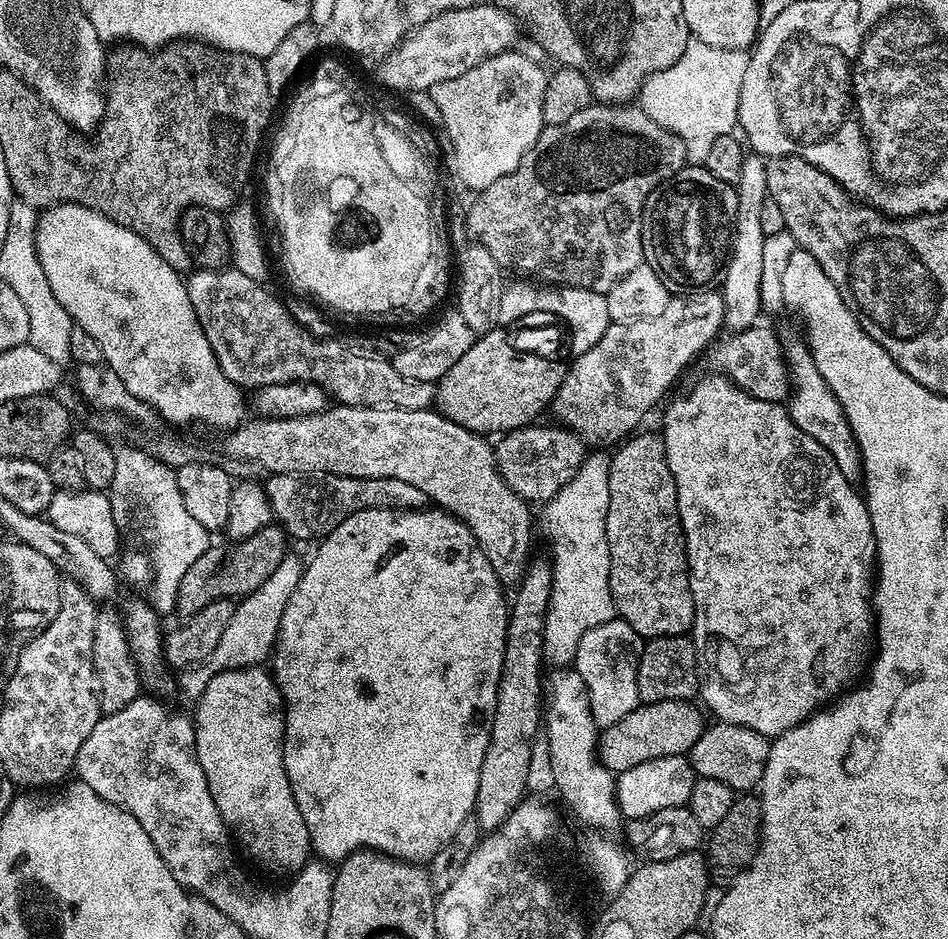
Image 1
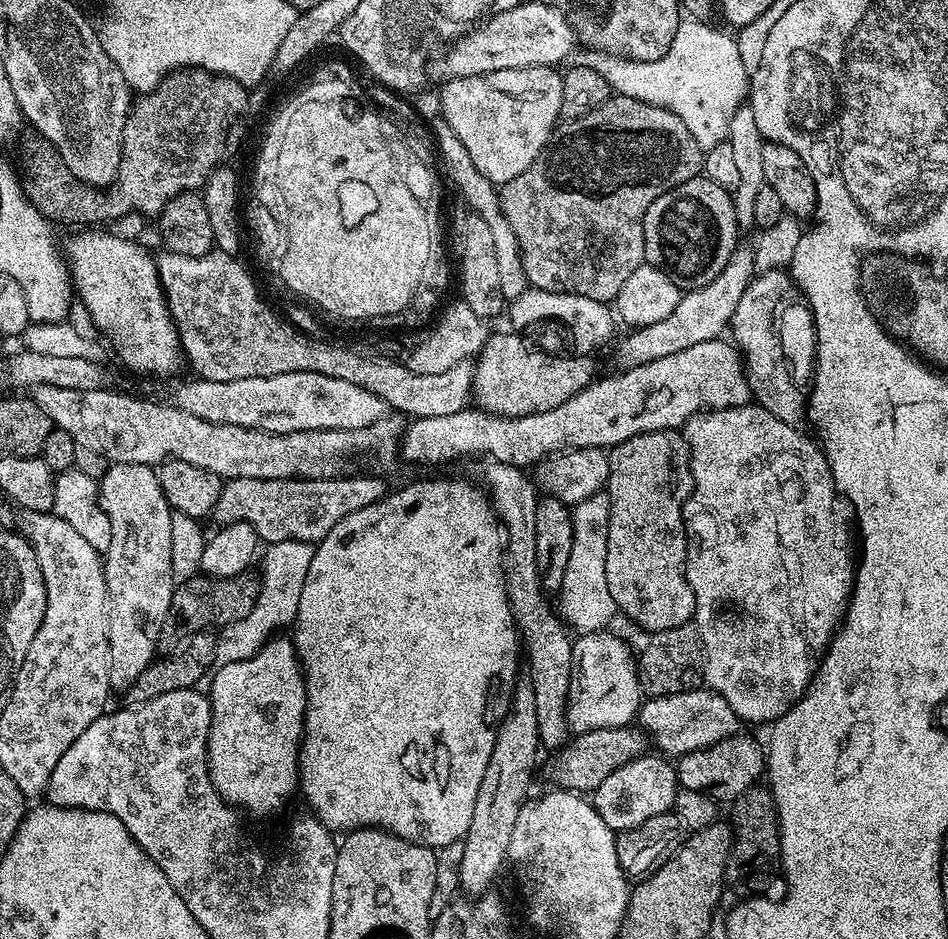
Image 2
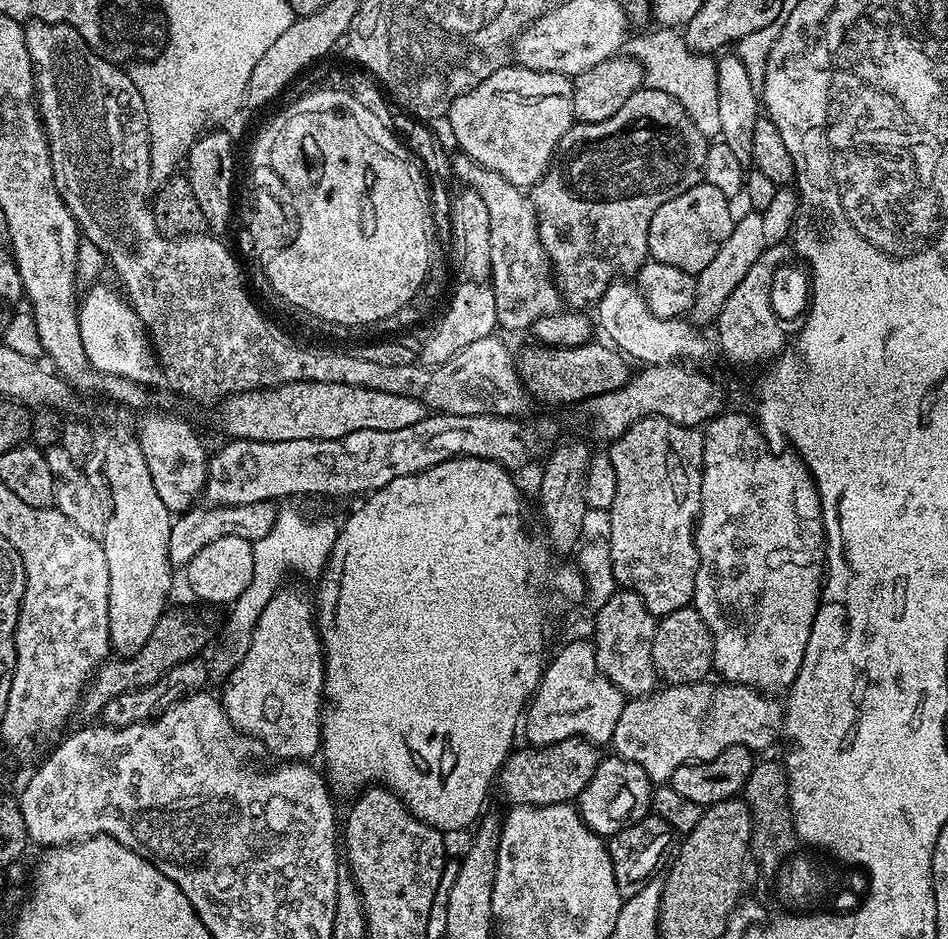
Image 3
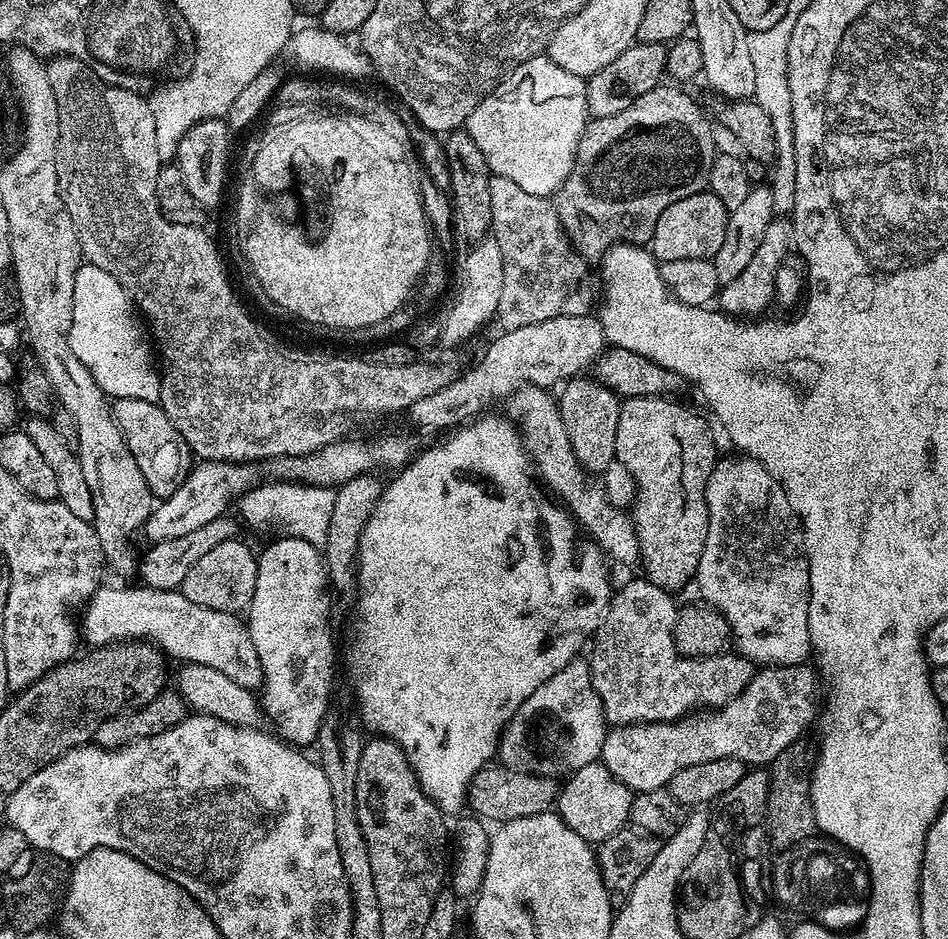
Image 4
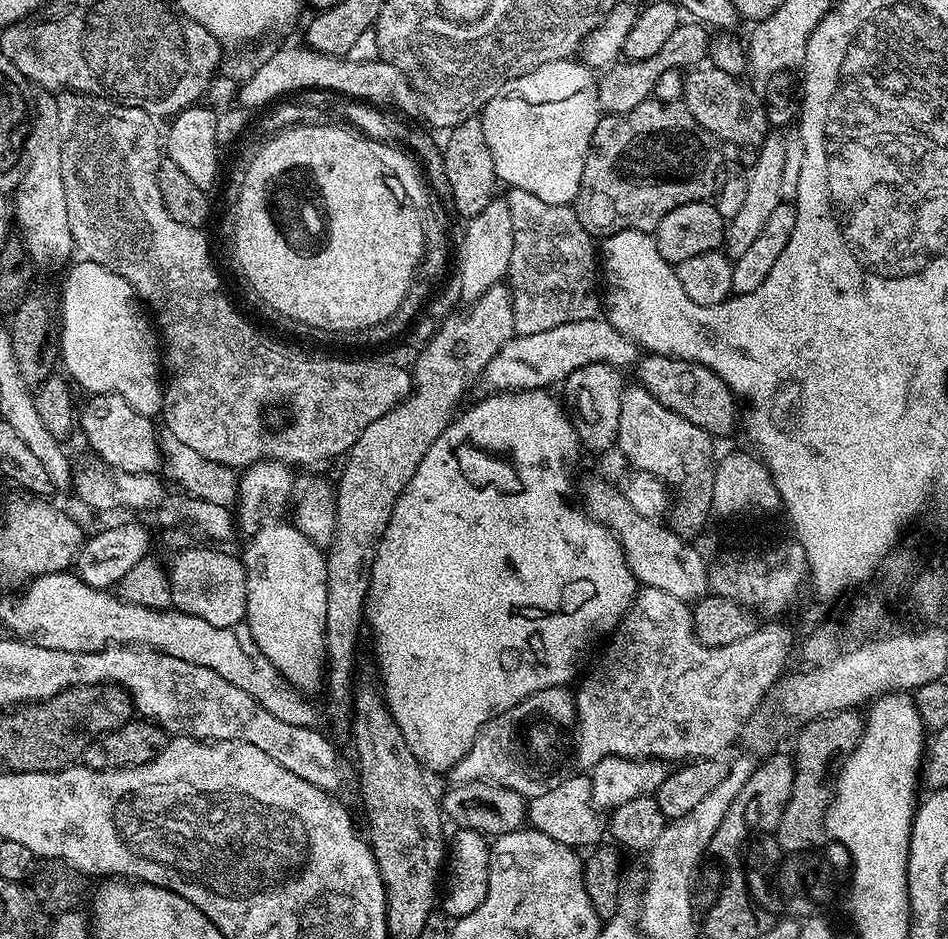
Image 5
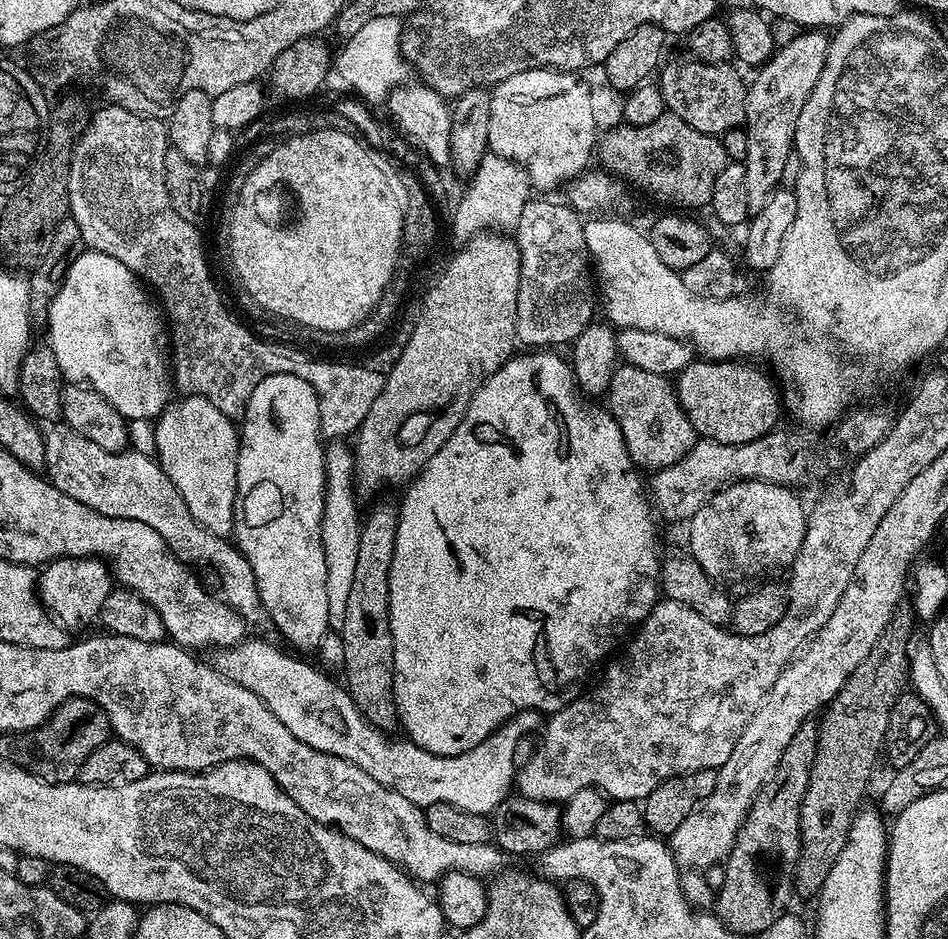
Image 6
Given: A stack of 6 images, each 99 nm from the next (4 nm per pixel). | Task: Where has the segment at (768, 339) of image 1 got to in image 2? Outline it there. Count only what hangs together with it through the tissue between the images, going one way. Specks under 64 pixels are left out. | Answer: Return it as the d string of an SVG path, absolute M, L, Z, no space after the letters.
M724 338L698 342L686 350L678 350L666 358L634 364L623 369L621 376L604 376L586 385L581 392L566 398L562 406L542 414L525 416L494 416L475 406L463 408L458 414L443 418L416 418L403 429L398 449L408 460L452 460L455 456L484 456L527 469L537 462L574 448L603 448L611 450L615 444L626 442L640 432L657 432L663 428L683 429L691 416L714 408L737 408L749 403L748 378L744 375L744 358L735 343Z

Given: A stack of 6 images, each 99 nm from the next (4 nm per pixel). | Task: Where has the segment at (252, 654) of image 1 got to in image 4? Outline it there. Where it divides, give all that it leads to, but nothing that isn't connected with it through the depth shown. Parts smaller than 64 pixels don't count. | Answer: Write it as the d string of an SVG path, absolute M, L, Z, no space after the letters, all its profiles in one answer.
M273 479L272 484L257 483L239 497L239 519L252 528L284 528L284 536L298 536L301 540L322 546L326 542L326 530L330 530L330 514L334 510L336 488L323 488L317 484L297 484Z

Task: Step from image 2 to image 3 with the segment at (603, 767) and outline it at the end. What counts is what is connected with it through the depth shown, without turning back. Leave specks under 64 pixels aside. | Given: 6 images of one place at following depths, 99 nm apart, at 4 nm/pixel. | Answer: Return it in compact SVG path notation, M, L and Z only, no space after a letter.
M563 740L557 744L517 747L504 761L498 773L498 788L509 805L533 804L550 806L575 801L586 790L586 782L594 778L602 752L590 740Z

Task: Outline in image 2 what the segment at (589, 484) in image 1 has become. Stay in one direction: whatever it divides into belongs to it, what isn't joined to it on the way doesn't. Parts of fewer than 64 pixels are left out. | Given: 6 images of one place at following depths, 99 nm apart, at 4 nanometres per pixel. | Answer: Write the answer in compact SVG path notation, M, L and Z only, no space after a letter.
M607 491L595 492L581 504L571 509L574 526L574 546L570 546L570 563L566 565L566 578L558 593L558 612L569 629L577 628L577 633L599 632L607 629L612 615L618 609L614 598L610 598L610 586L606 586L606 538L608 537Z

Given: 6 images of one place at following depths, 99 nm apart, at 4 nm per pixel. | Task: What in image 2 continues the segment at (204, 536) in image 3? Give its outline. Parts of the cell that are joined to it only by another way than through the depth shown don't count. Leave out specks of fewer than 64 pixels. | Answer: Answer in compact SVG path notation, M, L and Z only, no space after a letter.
M337 475L335 478L325 478L322 480L305 480L303 478L293 478L291 480L263 480L262 478L234 478L224 480L218 502L212 507L211 519L216 519L217 525L223 526L231 524L233 520L241 520L250 526L260 536L265 545L286 542L287 540L301 540L310 545L317 545L346 514L354 514L354 510L363 510L365 506L374 506L374 502L383 500L390 491L389 485L384 485L384 480L380 476L343 476Z

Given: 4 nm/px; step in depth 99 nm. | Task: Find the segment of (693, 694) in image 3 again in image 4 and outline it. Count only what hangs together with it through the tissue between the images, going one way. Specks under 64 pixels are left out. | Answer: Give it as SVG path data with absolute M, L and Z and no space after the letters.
M778 664L775 666L764 666L753 675L752 680L744 687L738 695L736 695L729 704L723 704L722 707L715 710L705 711L703 714L692 714L687 718L679 720L669 720L659 724L621 724L613 727L611 730L605 731L604 741L602 742L602 750L600 751L600 760L608 768L608 773L616 780L621 780L627 788L632 789L633 793L649 792L650 790L658 790L665 787L670 782L670 778L674 778L674 774L678 770L686 770L686 766L698 766L698 762L714 762L714 758L738 758L746 766L768 766L773 760L778 758L778 754L782 754L782 750L786 750L786 746L790 746L793 742L801 739L808 728L808 723L815 721L818 716L818 700L816 704L816 695L822 692L822 684L818 679L818 672L815 667L803 664Z

